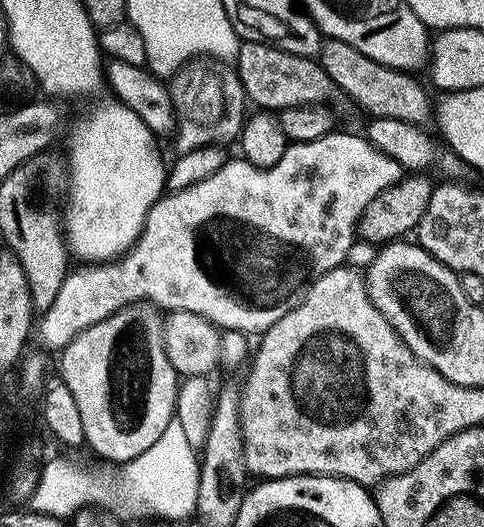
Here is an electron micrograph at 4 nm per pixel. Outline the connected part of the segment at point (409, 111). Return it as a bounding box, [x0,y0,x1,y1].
[319,38,431,126]

